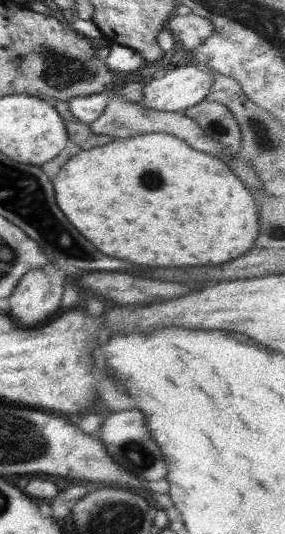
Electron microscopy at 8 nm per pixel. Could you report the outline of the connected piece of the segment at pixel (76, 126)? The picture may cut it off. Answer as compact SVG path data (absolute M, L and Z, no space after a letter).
M51 99L52 106L59 112L59 115L66 122L68 139L74 143L79 150L87 150L99 145L111 143L117 138L112 135L99 135L93 133L90 124L79 121L68 108L68 102Z

